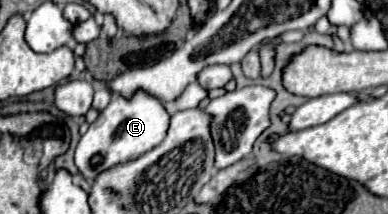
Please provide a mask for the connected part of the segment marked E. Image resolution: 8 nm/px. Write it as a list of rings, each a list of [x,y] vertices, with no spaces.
[[[137,90],[131,98],[113,94],[109,106],[99,112],[99,118],[81,136],[75,150],[75,166],[83,178],[93,182],[101,170],[109,170],[109,166],[117,166],[117,162],[131,162],[133,158],[153,150],[153,146],[159,146],[169,130],[169,118],[171,114],[165,104],[143,90]]]

